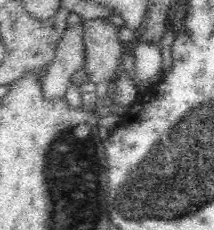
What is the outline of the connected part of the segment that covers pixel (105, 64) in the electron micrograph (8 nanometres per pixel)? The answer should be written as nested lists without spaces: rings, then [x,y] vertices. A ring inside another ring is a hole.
[[[89,19],[83,27],[83,49],[85,62],[83,70],[87,81],[95,85],[112,83],[112,78],[120,68],[121,41],[117,37],[117,26],[103,19]]]

